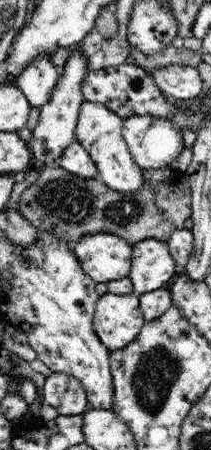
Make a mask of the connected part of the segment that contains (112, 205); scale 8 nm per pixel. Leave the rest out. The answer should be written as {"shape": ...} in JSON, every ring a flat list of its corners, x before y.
{"shape":[[45,165,40,171,37,181,23,191,17,210,21,212,23,218,29,220,38,230,45,230,71,245,83,236,104,234,105,232,118,235,130,244,147,238,167,242,172,231,185,229,185,221,192,215,191,198,190,184,185,172,172,170,170,177,164,181,144,181,143,187,139,191,122,193,110,189,98,177,82,179,78,175,61,168,61,166]]}

